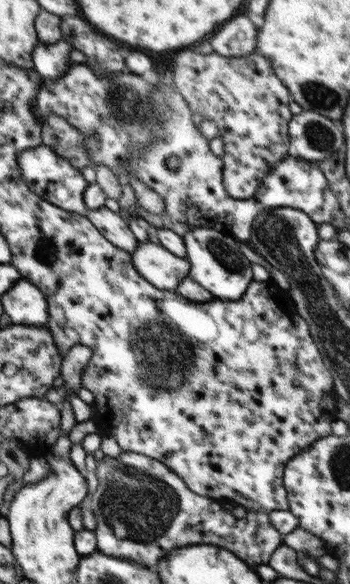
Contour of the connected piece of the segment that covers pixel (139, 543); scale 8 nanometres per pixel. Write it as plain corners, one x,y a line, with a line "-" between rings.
122,451
117,458
103,456
102,460
98,463
98,466
99,468
96,476
99,484
95,492
89,496
88,506
97,517
97,528
94,530
97,538
97,551
107,554
109,557
124,559
125,561
141,564
147,568
153,568
161,558
164,558
165,555
173,549
187,545
215,545
233,552
233,554
236,554
237,558
239,558
242,562
257,568
260,564
269,565
272,554
283,542
281,533
279,533
279,531
271,524
267,513
247,511
244,518
238,519
233,516
231,512
223,510
221,505
219,505
219,500
207,498
193,492
189,489
185,482
181,480
181,477
178,477
177,474
175,474
168,466
159,462
159,460
155,460
155,458
149,458
149,456
143,454

